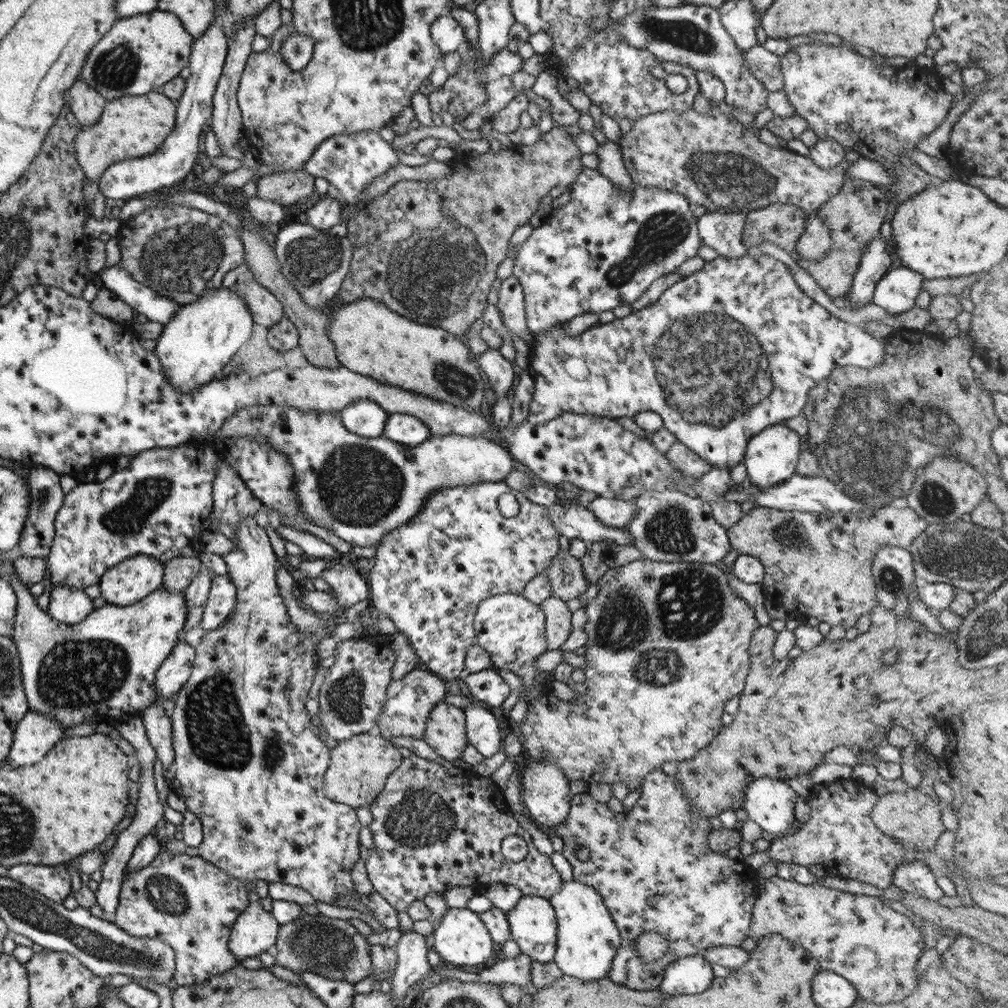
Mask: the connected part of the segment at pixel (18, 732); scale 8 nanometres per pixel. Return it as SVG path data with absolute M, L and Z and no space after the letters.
M27 709L13 731L5 766L15 768L39 762L61 740L67 729L68 726L59 723L55 717L45 717Z

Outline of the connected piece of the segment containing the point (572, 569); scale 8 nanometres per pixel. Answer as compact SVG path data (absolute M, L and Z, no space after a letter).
M557 550L542 574L549 580L550 596L563 601L581 597L588 585L579 559L569 555L569 551Z

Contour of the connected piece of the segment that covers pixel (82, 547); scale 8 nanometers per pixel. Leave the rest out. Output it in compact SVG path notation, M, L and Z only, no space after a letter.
M240 437L212 438L211 442L195 444L193 447L181 444L177 447L149 449L137 453L130 458L129 466L123 470L110 471L107 478L92 483L78 483L64 494L61 506L53 519L54 538L47 553L47 578L49 588L53 586L71 586L83 589L92 584L98 584L103 572L110 566L135 555L149 555L153 559L165 564L169 559L177 557L180 550L189 546L191 540L200 538L208 525L212 511L212 490L215 468L219 462L229 464L247 485L253 496L259 499L260 504L267 505L281 515L281 525L289 525L294 530L306 532L319 538L329 547L337 550L340 559L343 559L351 550L351 544L340 540L321 526L311 524L297 508L295 496L295 481L292 476L291 466L287 463L282 453L277 453L271 448L263 447L250 439Z

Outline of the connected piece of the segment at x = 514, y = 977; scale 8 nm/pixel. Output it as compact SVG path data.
M519 952L514 958L505 958L499 960L489 967L482 966L476 969L480 983L493 983L496 985L508 982L509 984L517 984L521 987L530 984L529 980L529 964L531 959Z

